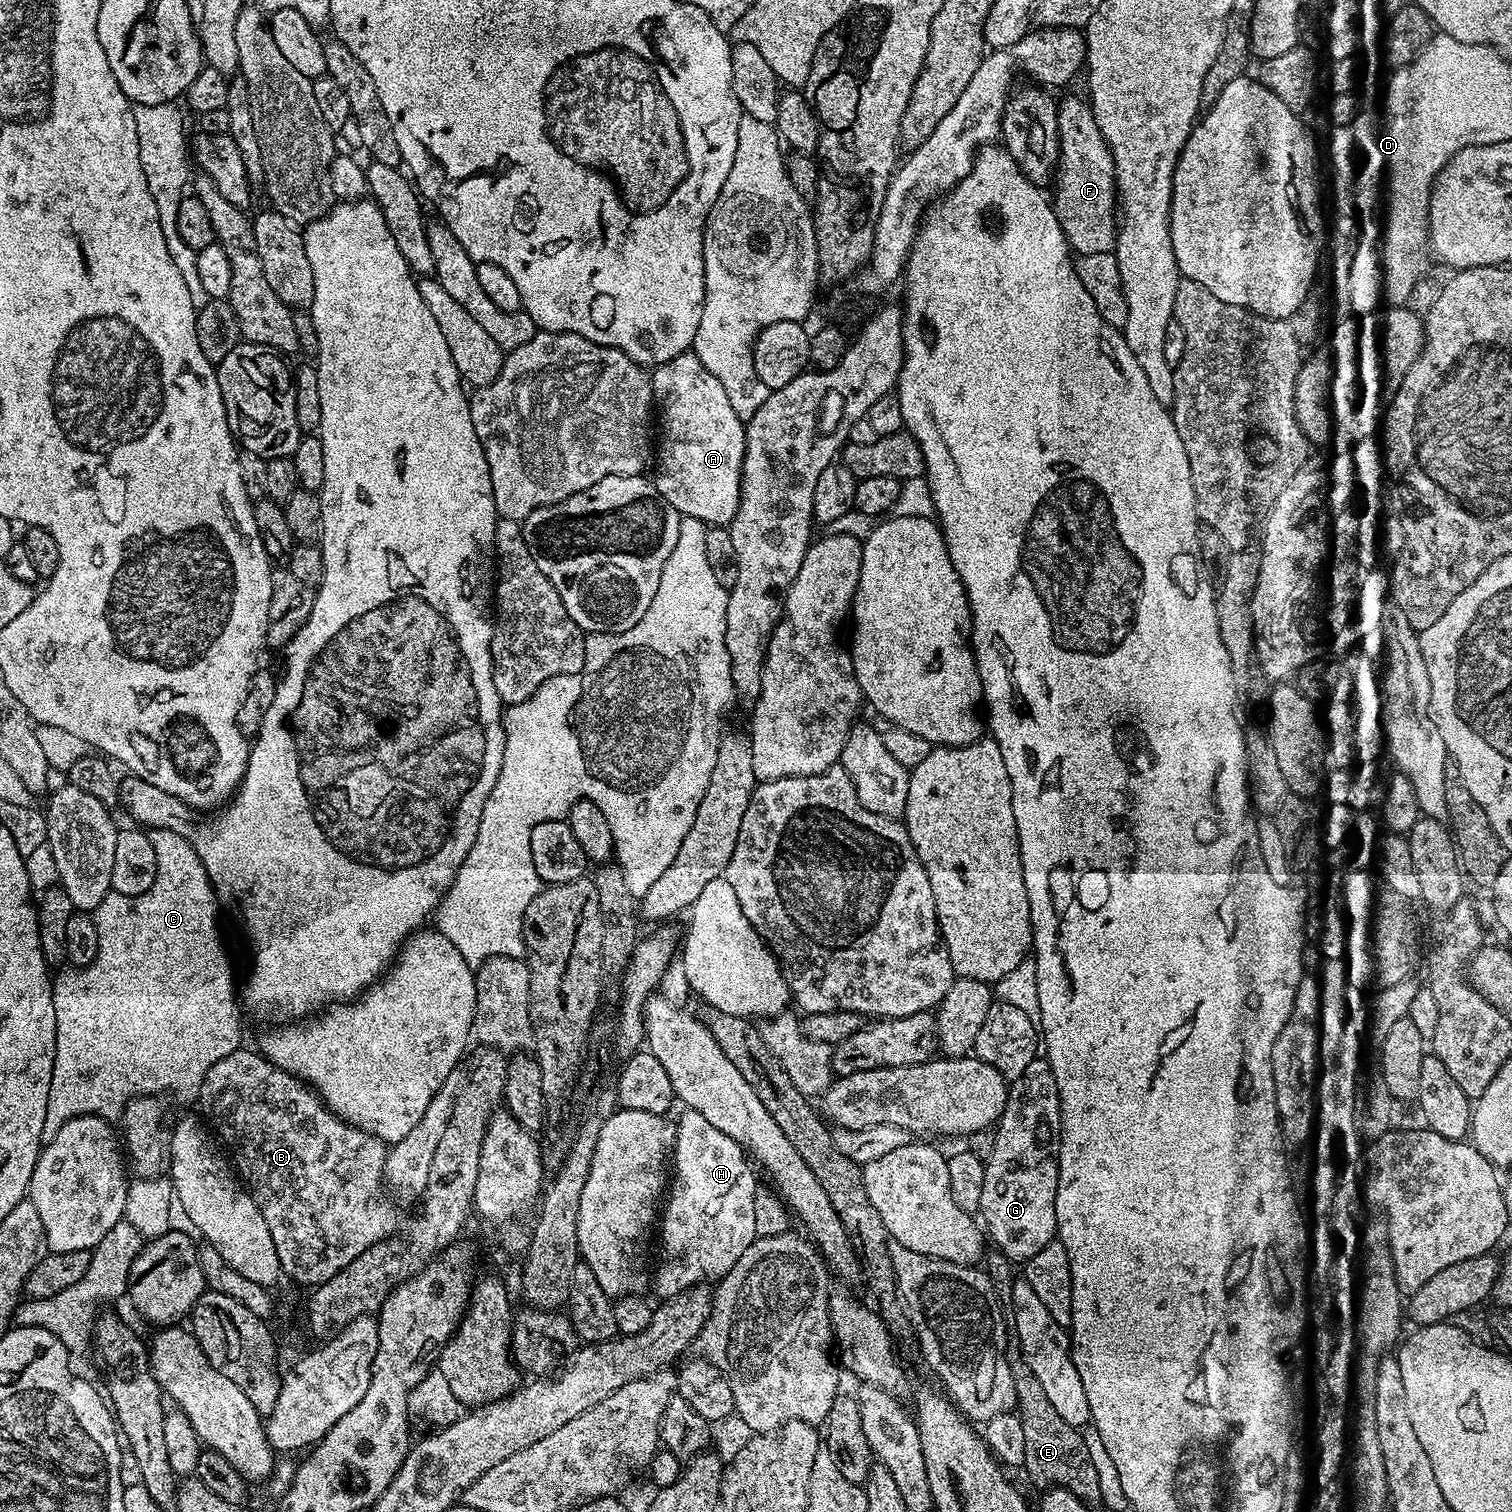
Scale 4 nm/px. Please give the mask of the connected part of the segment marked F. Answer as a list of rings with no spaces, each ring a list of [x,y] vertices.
[[[1068,96],[1058,104],[1060,160],[1054,173],[1056,217],[1073,253],[1102,254],[1116,247],[1118,201],[1112,150],[1098,130],[1098,122],[1087,99]]]

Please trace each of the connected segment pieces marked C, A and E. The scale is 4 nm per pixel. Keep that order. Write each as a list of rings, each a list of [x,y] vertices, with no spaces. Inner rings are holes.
[[[148,828],[150,846],[154,850],[156,873],[148,890],[137,896],[127,896],[109,891],[94,911],[98,926],[98,954],[92,964],[85,968],[69,967],[69,972],[55,973],[52,982],[54,998],[54,1018],[56,1019],[56,1053],[54,1054],[54,1074],[50,1078],[50,1098],[46,1102],[46,1122],[42,1122],[42,1141],[53,1140],[62,1130],[62,1126],[75,1116],[100,1116],[109,1122],[116,1122],[123,1117],[124,1107],[137,1096],[159,1097],[160,1092],[173,1088],[176,1092],[185,1092],[195,1097],[202,1086],[202,1078],[206,1070],[214,1066],[226,1054],[234,1054],[242,1047],[240,1040],[240,1008],[236,1005],[236,992],[232,989],[232,960],[224,949],[224,940],[220,937],[220,928],[216,925],[216,908],[218,901],[216,891],[212,889],[210,878],[206,874],[206,866],[202,866],[202,858],[194,850],[182,834],[174,834],[174,830]]]
[[[691,350],[678,354],[678,358],[670,362],[655,365],[650,375],[652,398],[658,409],[658,424],[660,420],[660,449],[657,452],[655,449],[654,452],[654,483],[660,497],[680,513],[681,517],[698,518],[709,526],[731,524],[740,505],[745,421],[734,414],[734,406],[730,406],[730,398],[726,398],[722,382],[718,382],[718,378],[714,378],[714,374],[710,374],[706,366],[702,366],[696,353]]]
[[[1009,1347],[1006,1355],[1010,1374],[1014,1378],[1015,1411],[1020,1417],[1024,1432],[1026,1454],[1023,1475],[1028,1475],[1040,1490],[1047,1489],[1049,1486],[1065,1488],[1082,1501],[1099,1501],[1098,1470],[1094,1470],[1094,1462],[1090,1462],[1090,1450],[1086,1450],[1083,1431],[1070,1426],[1070,1422],[1065,1422],[1054,1410],[1054,1405],[1046,1399],[1038,1378],[1034,1378],[1034,1370],[1026,1366],[1019,1347]]]

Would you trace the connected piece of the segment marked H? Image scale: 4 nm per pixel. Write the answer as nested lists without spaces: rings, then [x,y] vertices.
[[[684,1110],[675,1125],[676,1145],[673,1146],[670,1157],[670,1191],[658,1220],[660,1265],[657,1268],[655,1265],[654,1275],[650,1280],[651,1287],[656,1287],[657,1294],[664,1296],[660,1298],[671,1298],[679,1292],[685,1292],[687,1288],[708,1282],[704,1280],[719,1281],[758,1238],[754,1230],[754,1198],[758,1185],[745,1149],[734,1142],[734,1138],[722,1134],[722,1130],[710,1126],[710,1122],[706,1122],[706,1118],[702,1118],[702,1114],[697,1112]]]

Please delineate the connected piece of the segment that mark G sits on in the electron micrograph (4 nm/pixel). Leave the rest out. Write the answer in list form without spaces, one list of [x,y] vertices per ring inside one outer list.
[[[1038,1058],[1034,1062],[1030,1062],[1030,1066],[1026,1066],[1026,1070],[1022,1070],[1020,1077],[1009,1083],[1006,1106],[999,1120],[994,1125],[994,1131],[996,1134],[994,1138],[994,1150],[984,1160],[985,1181],[982,1187],[982,1198],[978,1212],[980,1216],[984,1215],[982,1224],[986,1229],[987,1235],[990,1237],[991,1243],[993,1240],[996,1243],[993,1245],[995,1245],[1007,1260],[1012,1261],[1013,1265],[1020,1266],[1030,1258],[1034,1258],[1034,1254],[1038,1254],[1038,1250],[1042,1250],[1042,1246],[1046,1246],[1051,1240],[1057,1239],[1056,1191],[1058,1190],[1058,1166],[1060,1165],[1058,1159],[1060,1155],[1060,1095],[1058,1094],[1058,1082],[1054,1082],[1054,1070],[1050,1070],[1047,1059]]]

